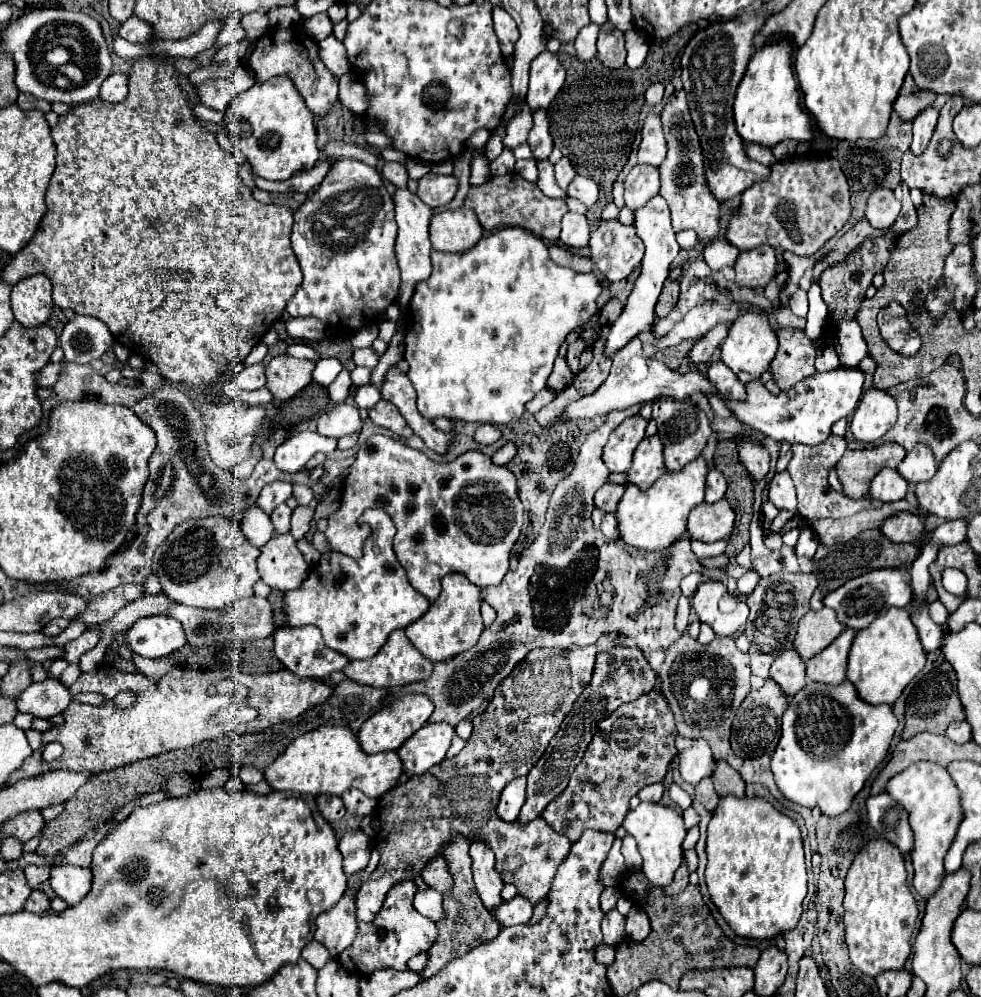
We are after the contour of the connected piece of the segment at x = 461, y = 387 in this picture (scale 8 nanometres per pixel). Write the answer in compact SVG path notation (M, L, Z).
M500 228L496 232L490 232L486 236L482 236L478 240L478 244L466 252L440 252L440 250L432 250L432 274L426 282L416 284L414 294L410 298L408 304L408 312L410 312L410 320L408 320L408 330L406 330L406 350L404 350L404 360L408 362L408 380L412 382L416 394L418 394L418 410L424 418L428 418L430 422L434 418L448 418L448 420L462 420L462 422L478 422L478 424L494 424L494 426L504 426L510 422L520 420L520 416L526 410L526 404L542 390L546 388L546 380L552 372L552 364L558 356L558 348L560 344L566 340L568 332L574 328L580 328L582 324L588 322L588 318L598 310L596 308L596 298L602 292L602 286L598 282L598 278L588 272L574 272L570 268L562 268L558 264L552 262L550 254L548 254L548 246L534 236L528 230L522 228Z

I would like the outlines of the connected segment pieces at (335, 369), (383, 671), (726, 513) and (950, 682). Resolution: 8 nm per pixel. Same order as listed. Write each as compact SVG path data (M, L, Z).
M326 358L326 360L318 360L316 368L314 368L314 380L322 386L328 386L330 382L336 380L336 376L342 372L342 364L336 358Z
M402 628L394 630L390 634L390 638L386 640L386 644L380 648L380 652L374 658L368 660L352 660L346 668L344 674L358 682L358 684L368 684L368 686L376 686L376 688L392 688L392 686L404 686L410 682L418 682L418 680L426 680L432 674L432 662L428 662L428 658L424 658L408 640L408 636L404 634Z
M722 498L716 504L702 502L688 516L688 534L700 542L728 540L734 528L734 510Z
M942 662L934 670L926 672L914 686L906 700L906 728L902 732L902 740L908 740L920 732L932 732L932 734L944 734L948 724L954 720L964 720L964 708L958 696L958 678L952 670L950 662Z

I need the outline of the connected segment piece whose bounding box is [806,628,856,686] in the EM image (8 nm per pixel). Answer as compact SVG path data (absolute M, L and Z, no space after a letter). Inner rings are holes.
M844 630L828 648L824 648L818 656L806 662L806 674L814 682L824 684L842 684L846 680L846 662L850 654L850 646L854 642L856 632Z

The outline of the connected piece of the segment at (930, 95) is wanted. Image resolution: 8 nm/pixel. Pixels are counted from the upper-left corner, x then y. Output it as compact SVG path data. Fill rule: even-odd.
M908 74L904 78L904 84L900 88L900 94L894 102L894 112L902 118L902 120L914 120L924 108L928 108L934 102L936 94L930 90L920 90L912 76Z

